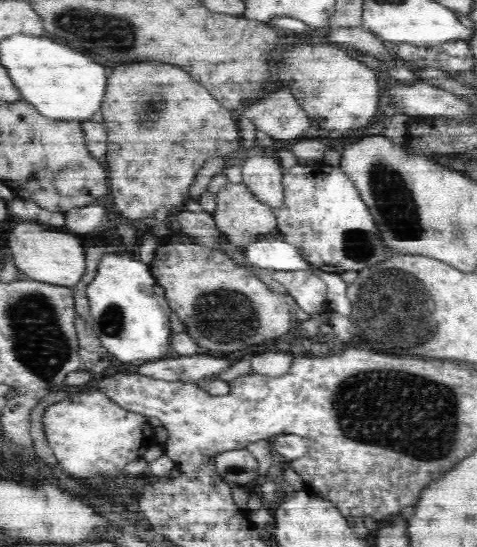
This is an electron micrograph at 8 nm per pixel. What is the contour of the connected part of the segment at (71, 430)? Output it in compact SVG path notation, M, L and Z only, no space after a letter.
M99 387L91 390L84 388L80 392L74 392L70 398L67 397L61 402L50 404L44 410L43 415L44 434L50 449L54 451L59 466L74 476L94 476L94 474L110 474L110 472L114 474L117 470L122 469L124 464L144 457L150 445L155 444L153 427L147 418L120 407Z

